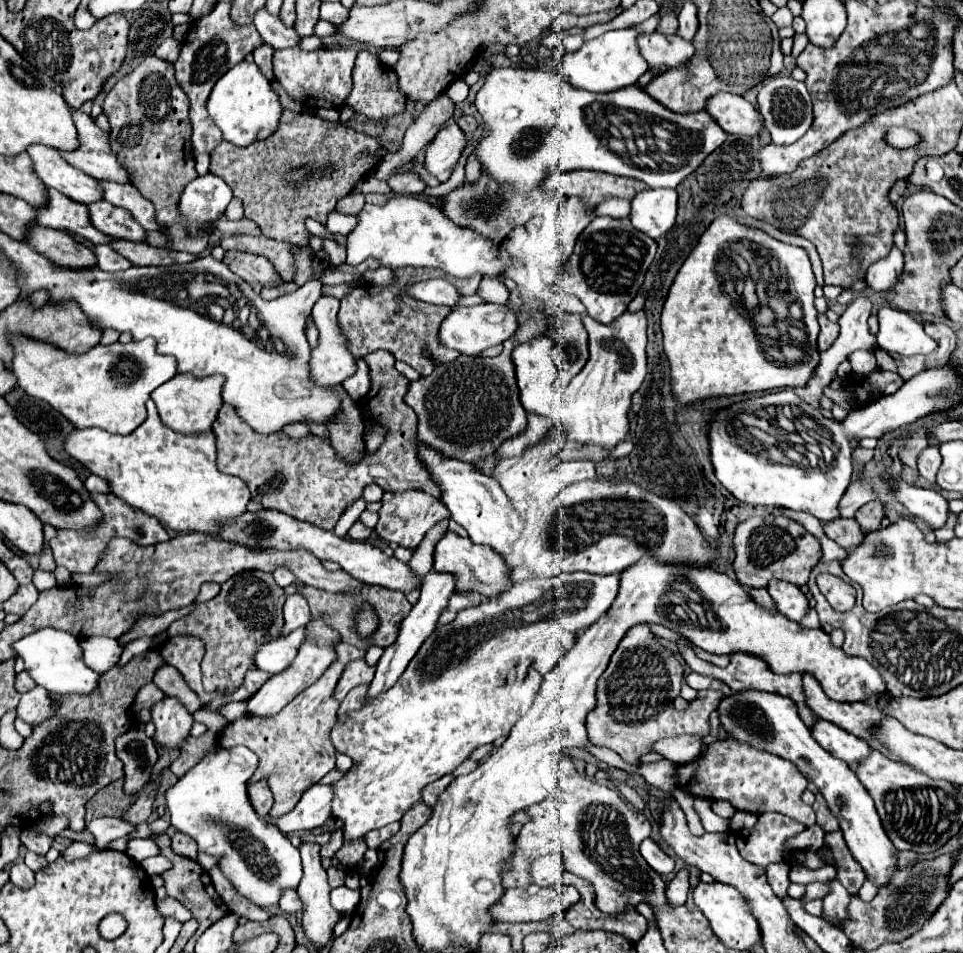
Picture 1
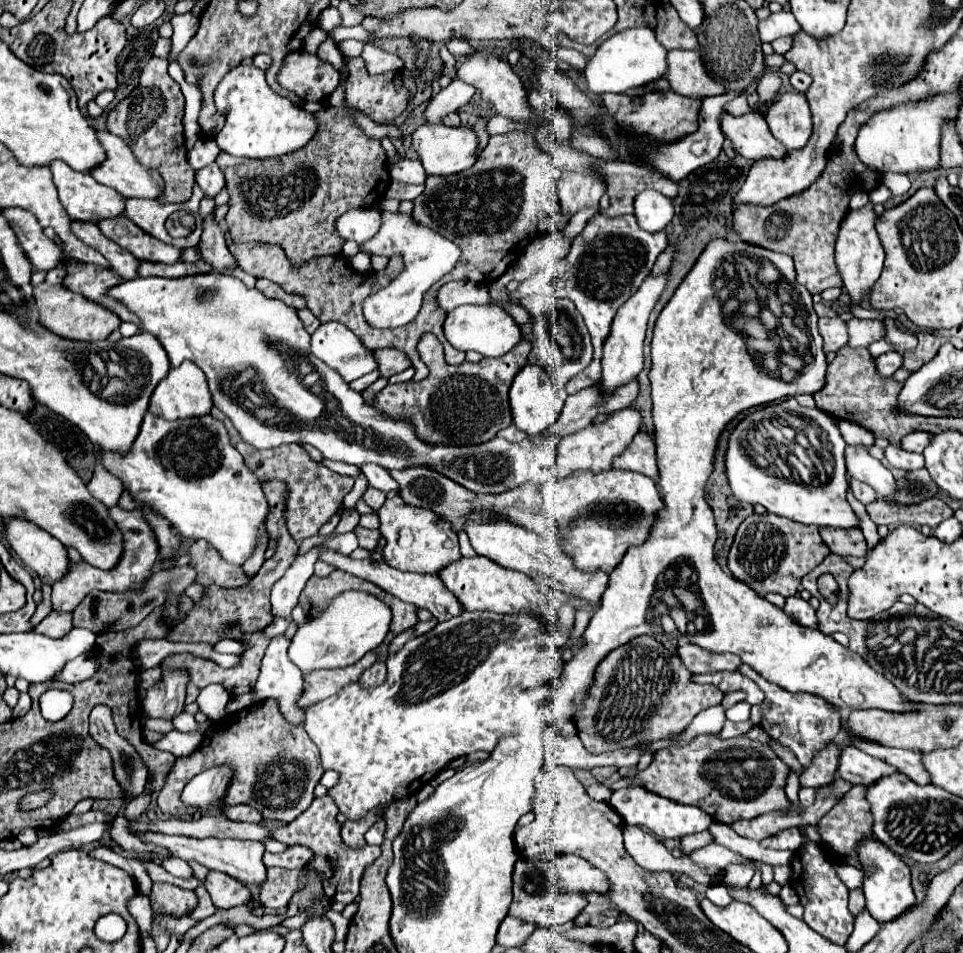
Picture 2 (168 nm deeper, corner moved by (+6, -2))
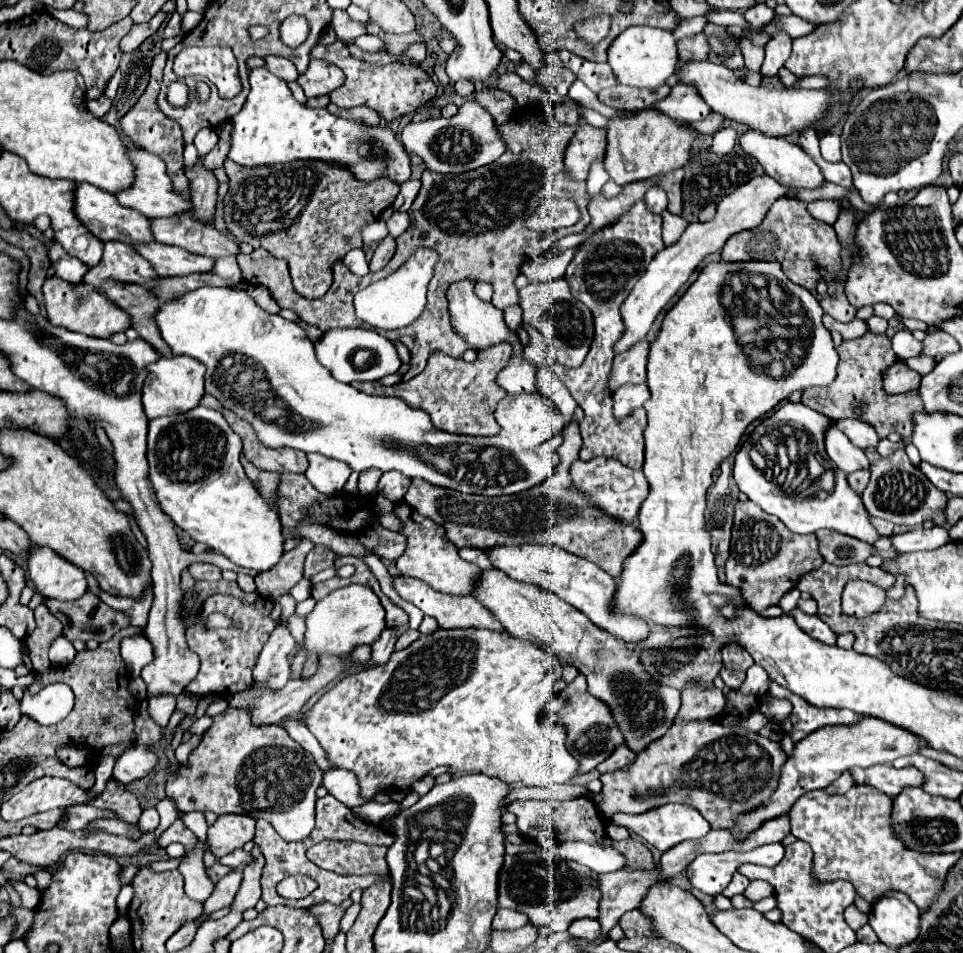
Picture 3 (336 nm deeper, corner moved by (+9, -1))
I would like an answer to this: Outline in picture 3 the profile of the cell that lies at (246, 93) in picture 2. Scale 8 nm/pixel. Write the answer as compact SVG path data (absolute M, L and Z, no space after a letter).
M253 68L249 72L251 92L241 112L231 118L231 148L227 158L241 166L271 166L293 160L325 160L345 164L357 178L389 176L397 184L409 180L411 162L403 142L385 126L369 128L345 118L329 114L327 108L309 108L299 104L287 82L273 76L265 68Z

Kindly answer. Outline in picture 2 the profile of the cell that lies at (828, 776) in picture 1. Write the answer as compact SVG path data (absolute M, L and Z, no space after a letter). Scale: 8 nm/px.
M864 841L858 849L862 863L864 863L864 895L866 895L866 909L878 923L888 923L898 919L902 913L916 905L916 897L910 885L910 869L908 865L894 855L884 843L880 841Z

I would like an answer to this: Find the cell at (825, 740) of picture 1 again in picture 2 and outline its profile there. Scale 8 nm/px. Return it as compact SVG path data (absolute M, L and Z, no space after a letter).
M842 747L840 751L840 765L838 765L838 777L844 781L850 781L854 785L870 785L878 779L892 775L898 771L896 767L890 767L888 763L882 763L880 759L874 759L866 755L864 751L856 747Z

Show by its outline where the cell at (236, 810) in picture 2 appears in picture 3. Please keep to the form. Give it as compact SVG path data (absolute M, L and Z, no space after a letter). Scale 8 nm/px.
M223 814L209 826L209 844L217 858L243 848L255 834L255 818L247 814Z

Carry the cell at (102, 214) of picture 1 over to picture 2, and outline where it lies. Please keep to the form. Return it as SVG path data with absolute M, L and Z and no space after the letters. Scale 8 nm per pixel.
M126 217L118 219L102 219L98 223L100 231L110 237L114 243L118 243L122 249L136 255L140 261L152 261L152 263L178 263L182 261L182 251L176 247L170 247L150 235L146 235L138 225L134 225Z

